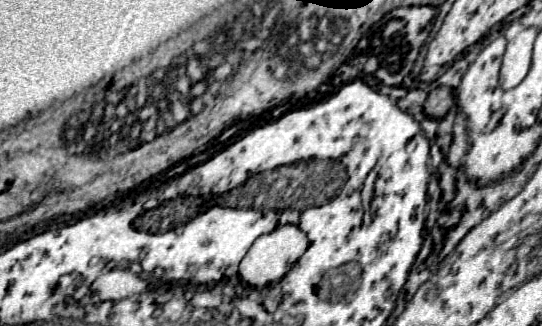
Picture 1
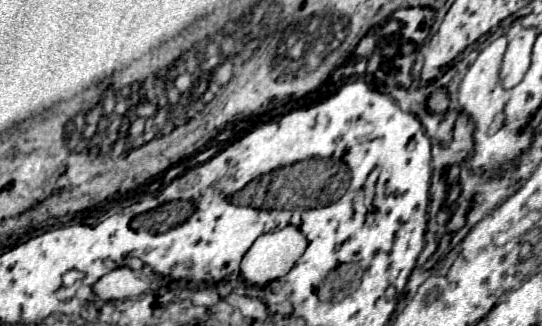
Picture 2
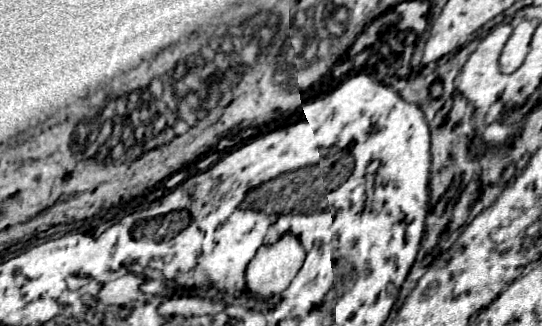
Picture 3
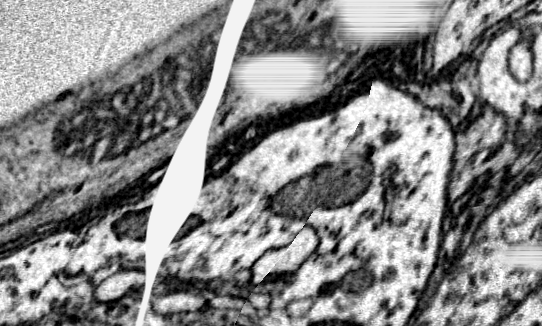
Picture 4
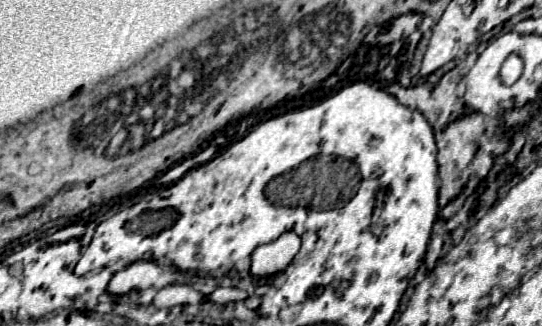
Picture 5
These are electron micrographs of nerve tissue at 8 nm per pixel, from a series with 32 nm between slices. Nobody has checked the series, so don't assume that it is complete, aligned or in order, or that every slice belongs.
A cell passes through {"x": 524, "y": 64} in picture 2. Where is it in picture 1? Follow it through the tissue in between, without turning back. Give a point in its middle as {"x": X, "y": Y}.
{"x": 516, "y": 65}

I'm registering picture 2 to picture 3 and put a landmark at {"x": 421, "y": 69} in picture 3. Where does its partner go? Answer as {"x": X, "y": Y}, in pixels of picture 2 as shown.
{"x": 421, "y": 79}

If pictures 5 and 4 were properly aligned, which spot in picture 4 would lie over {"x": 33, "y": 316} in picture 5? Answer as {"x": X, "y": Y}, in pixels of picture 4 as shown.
{"x": 24, "y": 321}

